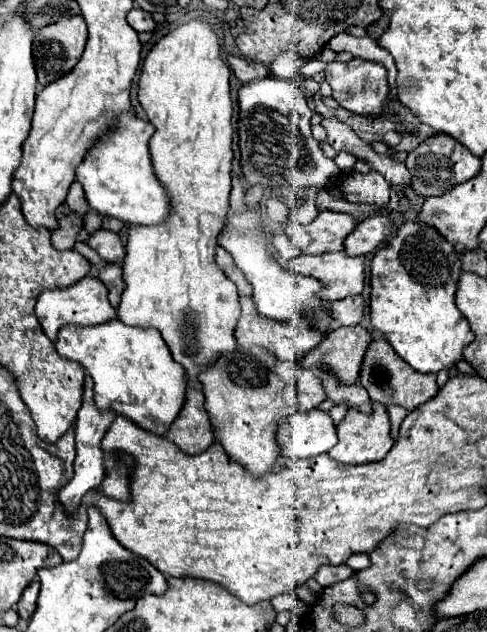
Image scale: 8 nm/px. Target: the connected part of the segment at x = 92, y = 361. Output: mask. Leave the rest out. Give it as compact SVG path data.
M118 318L102 324L94 324L94 326L68 324L58 332L56 350L60 356L76 360L86 368L86 372L94 380L94 400L100 408L114 410L134 420L140 428L150 430L152 434L164 434L184 404L184 392L186 392L184 368L174 362L174 358L170 356L170 350L166 348L166 342L162 340L156 328L126 326Z

